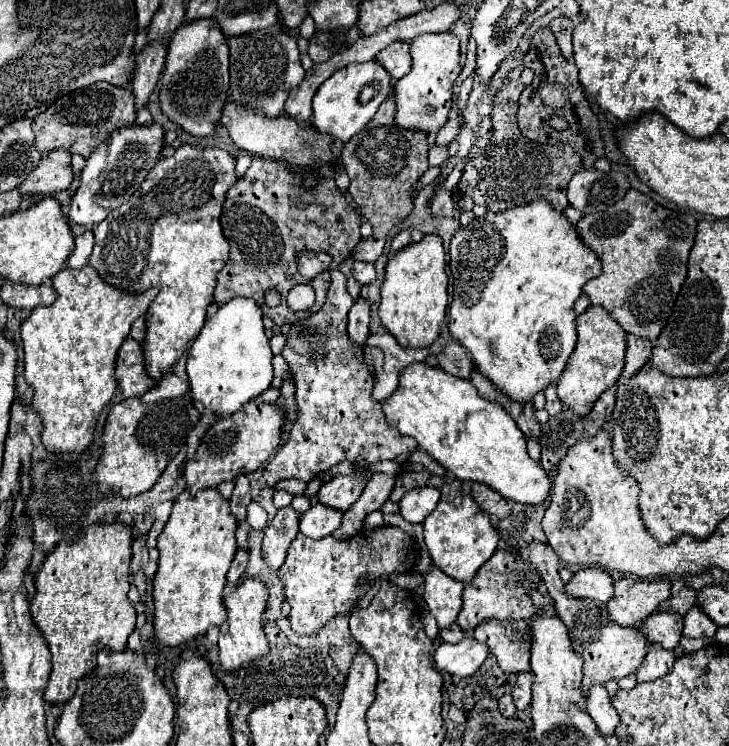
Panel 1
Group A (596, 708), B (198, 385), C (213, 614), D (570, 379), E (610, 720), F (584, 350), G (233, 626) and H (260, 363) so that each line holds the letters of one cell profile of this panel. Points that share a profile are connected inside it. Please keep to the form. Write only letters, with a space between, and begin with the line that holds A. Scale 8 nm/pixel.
A E
B H
C
D F
G

